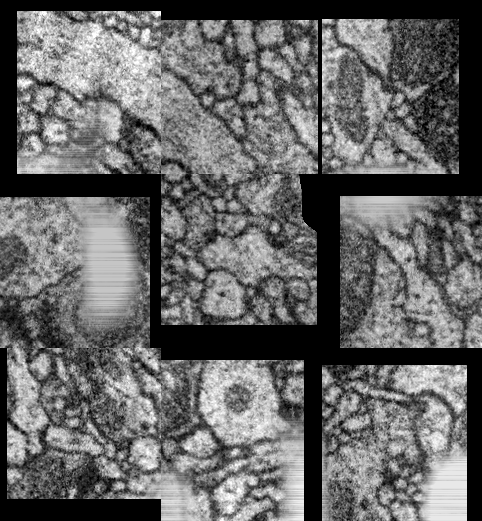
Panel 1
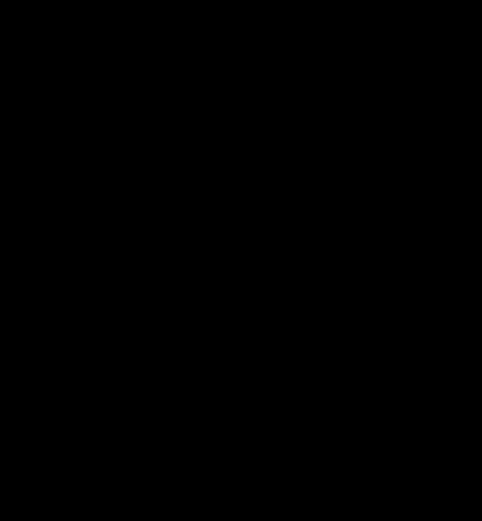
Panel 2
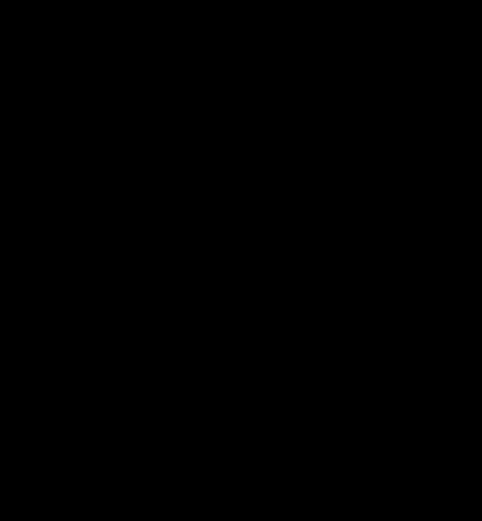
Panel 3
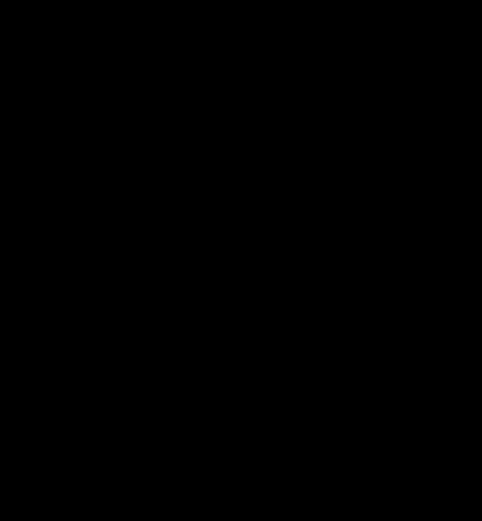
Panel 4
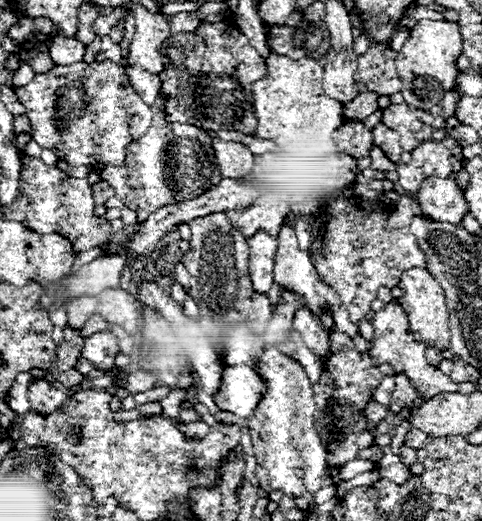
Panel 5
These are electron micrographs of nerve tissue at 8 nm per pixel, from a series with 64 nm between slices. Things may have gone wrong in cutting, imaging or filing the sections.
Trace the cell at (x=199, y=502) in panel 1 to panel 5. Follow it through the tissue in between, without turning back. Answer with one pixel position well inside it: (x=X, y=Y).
(x=263, y=246)

